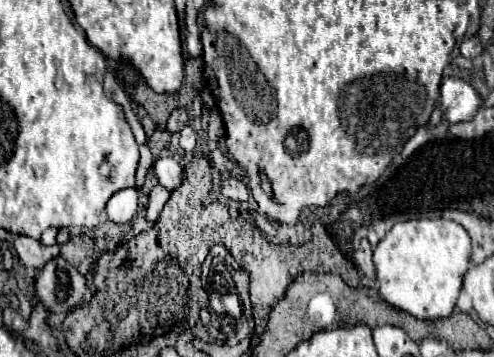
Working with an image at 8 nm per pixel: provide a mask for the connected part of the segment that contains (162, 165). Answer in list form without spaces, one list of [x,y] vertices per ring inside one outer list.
[[[170,156],[158,159],[154,171],[156,171],[158,182],[162,183],[168,191],[174,191],[182,183],[182,177],[184,177],[182,165]]]

